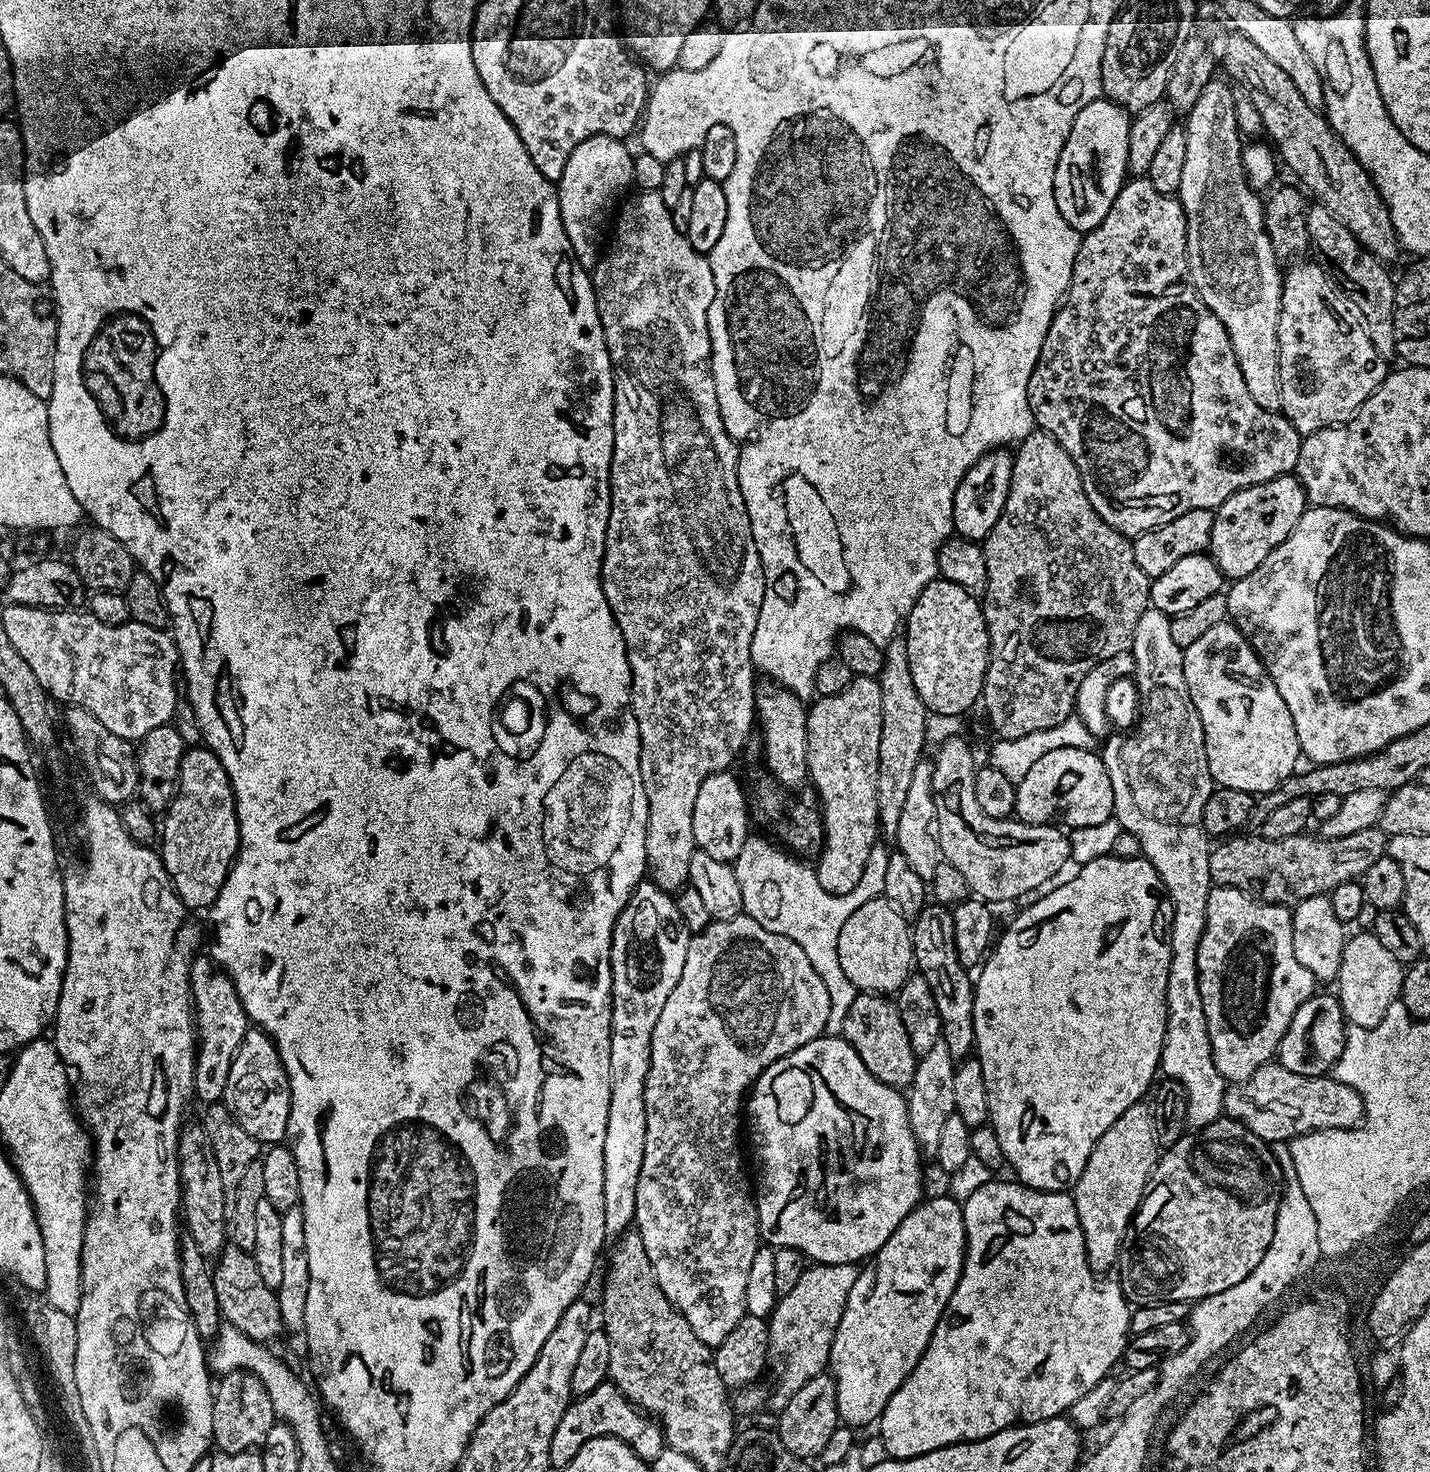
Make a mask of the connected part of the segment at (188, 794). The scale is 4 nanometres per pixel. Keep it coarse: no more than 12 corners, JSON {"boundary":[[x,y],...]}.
{"boundary":[[207,746],[180,759],[158,855],[211,909],[240,850],[236,799]]}

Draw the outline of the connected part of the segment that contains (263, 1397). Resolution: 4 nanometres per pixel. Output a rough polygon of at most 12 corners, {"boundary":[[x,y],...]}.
{"boundary":[[253,1372],[219,1377],[212,1442],[238,1454],[263,1449],[278,1423]]}

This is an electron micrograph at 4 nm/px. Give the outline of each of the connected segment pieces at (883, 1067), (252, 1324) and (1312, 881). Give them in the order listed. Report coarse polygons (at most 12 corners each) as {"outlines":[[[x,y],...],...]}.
{"outlines":[[[857,994],[845,1040],[883,1084],[911,1085],[917,1056],[884,994]],[[225,1243],[211,1273],[220,1312],[251,1340],[282,1332],[274,1289]],[[1379,826],[1324,839],[1224,838],[1213,885],[1295,906],[1363,877]]]}

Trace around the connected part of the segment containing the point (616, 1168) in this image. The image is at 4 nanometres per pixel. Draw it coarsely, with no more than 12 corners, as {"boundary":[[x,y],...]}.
{"boundary":[[642,882],[610,946],[604,1235],[636,1219],[654,1022],[690,933]]}

